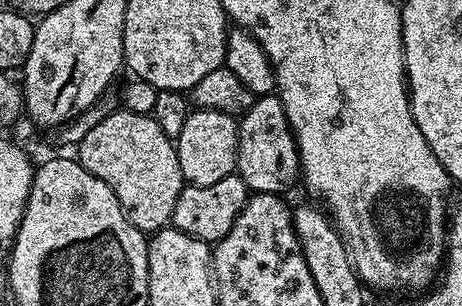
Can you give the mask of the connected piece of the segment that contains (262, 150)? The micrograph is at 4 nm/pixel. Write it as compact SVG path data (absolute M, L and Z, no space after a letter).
M277 94L259 95L255 98L252 109L238 119L238 166L236 173L246 183L250 192L260 195L282 195L285 187L290 187L300 179L298 166L298 143L290 128L288 117L284 113L284 105Z

